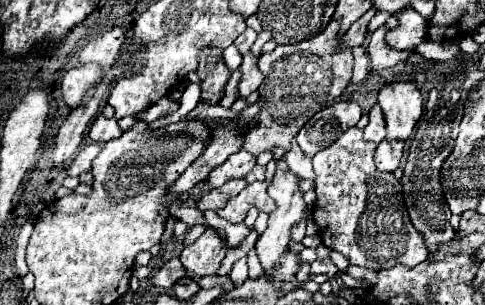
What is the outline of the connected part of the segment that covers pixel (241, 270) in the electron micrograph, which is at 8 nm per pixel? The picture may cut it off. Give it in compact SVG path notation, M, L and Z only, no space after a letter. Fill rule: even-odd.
M239 259L235 265L233 265L233 271L231 271L231 281L235 283L235 287L239 287L241 279L247 279L247 259Z

